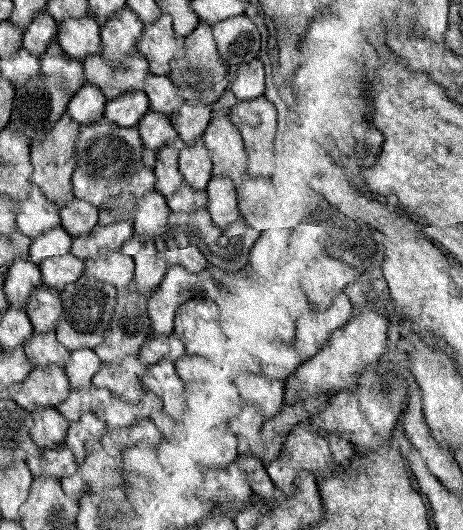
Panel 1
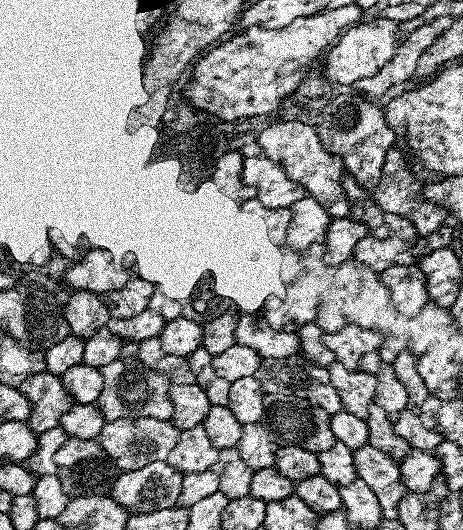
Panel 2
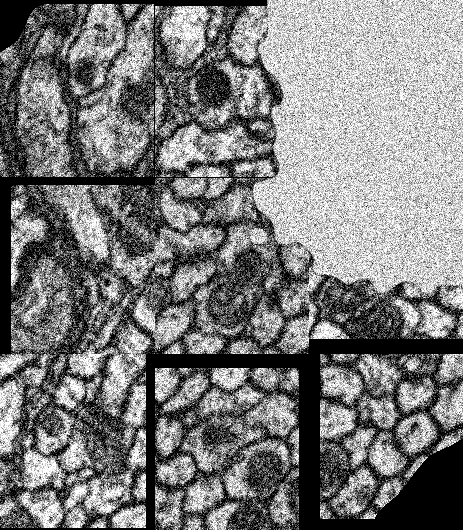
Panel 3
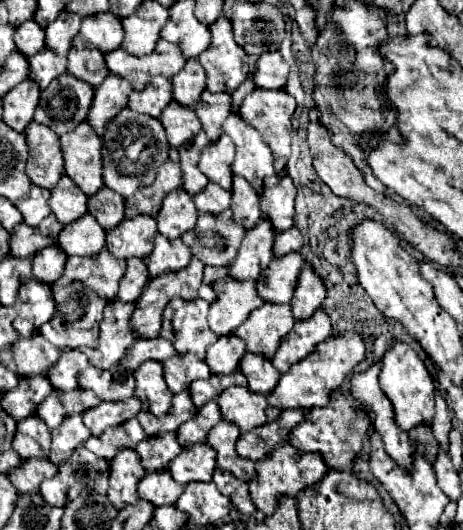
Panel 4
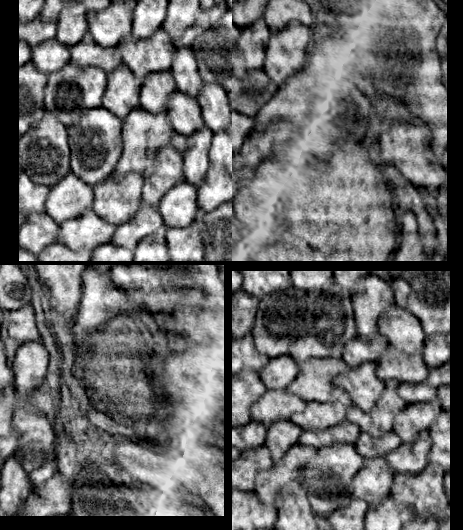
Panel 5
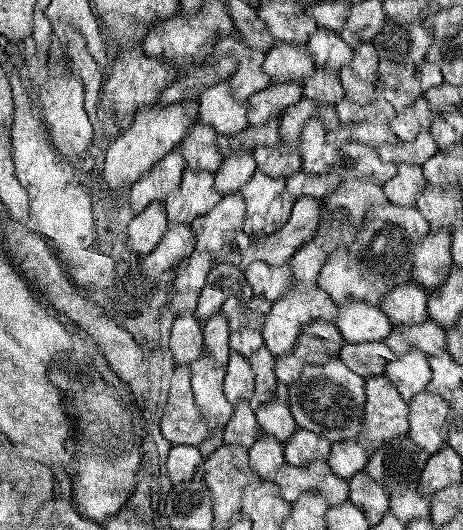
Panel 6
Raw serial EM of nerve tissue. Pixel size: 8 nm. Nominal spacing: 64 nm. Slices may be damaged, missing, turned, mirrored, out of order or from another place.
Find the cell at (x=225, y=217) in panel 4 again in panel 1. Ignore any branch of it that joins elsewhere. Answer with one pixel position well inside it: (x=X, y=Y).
(x=186, y=241)

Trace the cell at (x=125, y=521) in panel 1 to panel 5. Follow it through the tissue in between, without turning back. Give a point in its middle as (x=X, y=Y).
(x=295, y=517)

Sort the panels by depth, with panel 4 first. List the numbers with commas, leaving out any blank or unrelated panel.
4, 6, 1, 2, 3, 5

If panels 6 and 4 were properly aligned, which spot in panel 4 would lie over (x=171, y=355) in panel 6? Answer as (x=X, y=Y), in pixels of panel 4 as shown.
(x=293, y=178)

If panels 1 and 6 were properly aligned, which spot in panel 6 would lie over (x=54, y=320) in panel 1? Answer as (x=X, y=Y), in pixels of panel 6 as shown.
(x=426, y=248)

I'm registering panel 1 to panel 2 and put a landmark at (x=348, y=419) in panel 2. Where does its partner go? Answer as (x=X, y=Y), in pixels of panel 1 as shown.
(x=90, y=363)

